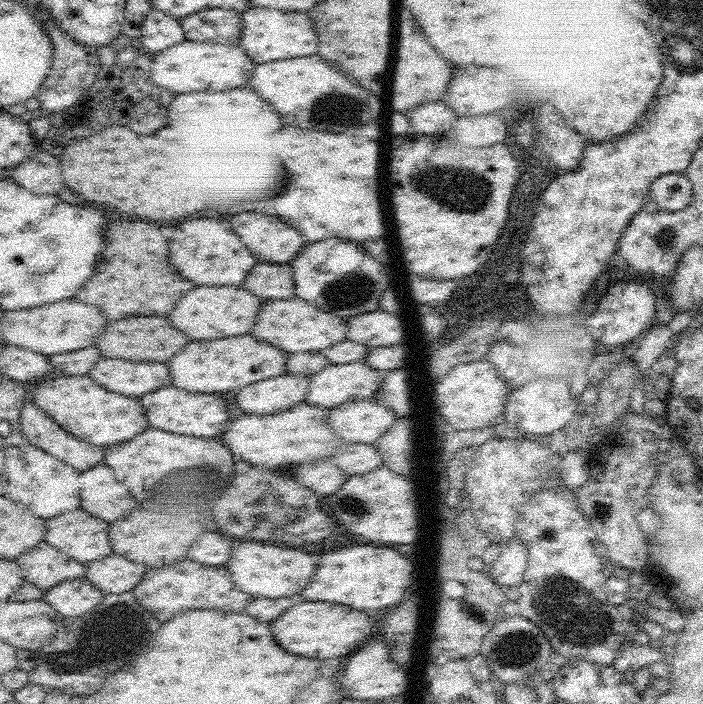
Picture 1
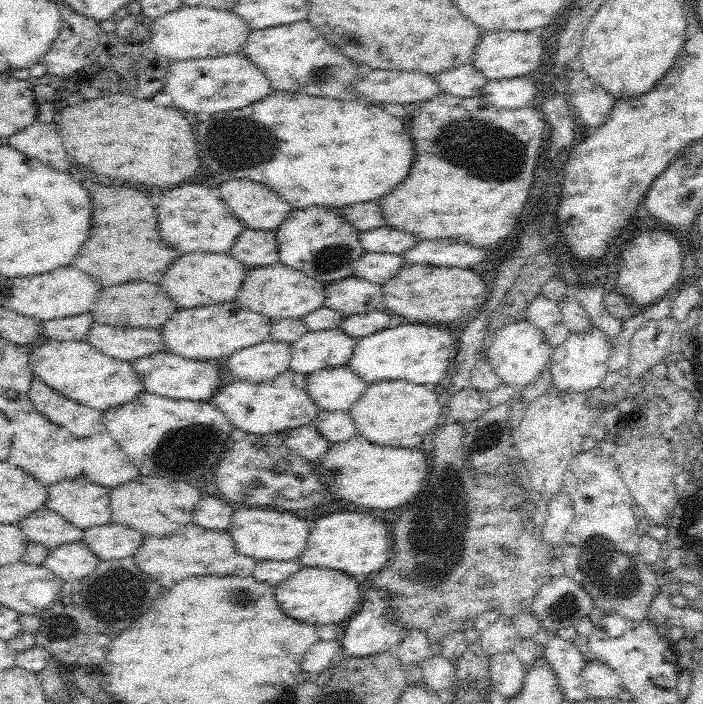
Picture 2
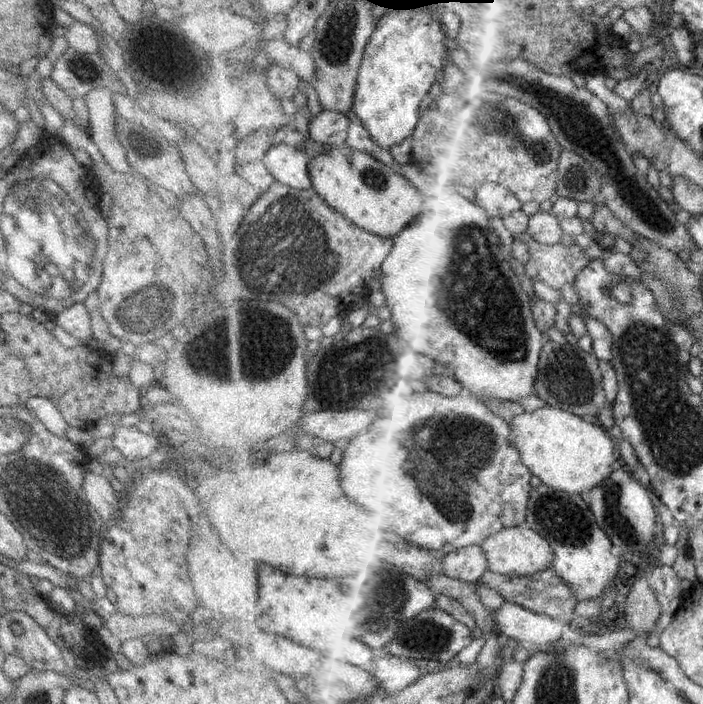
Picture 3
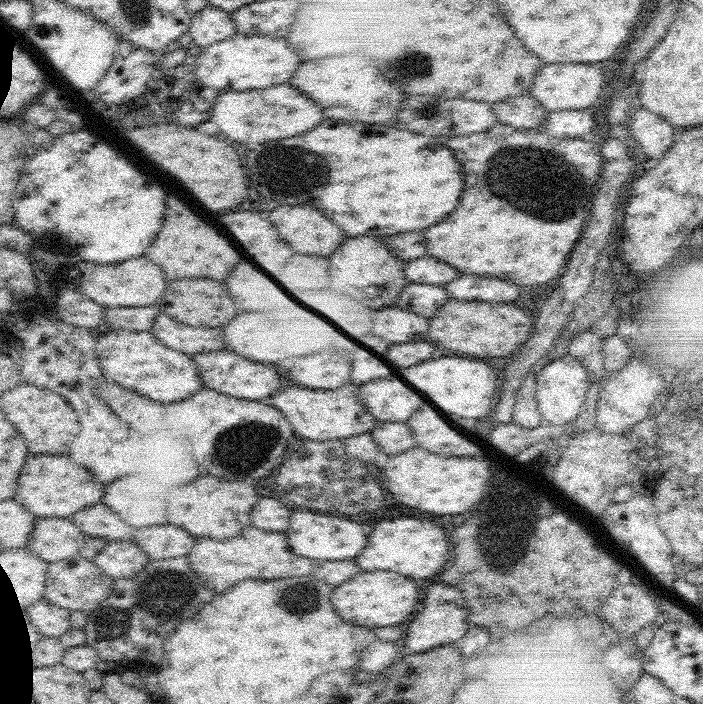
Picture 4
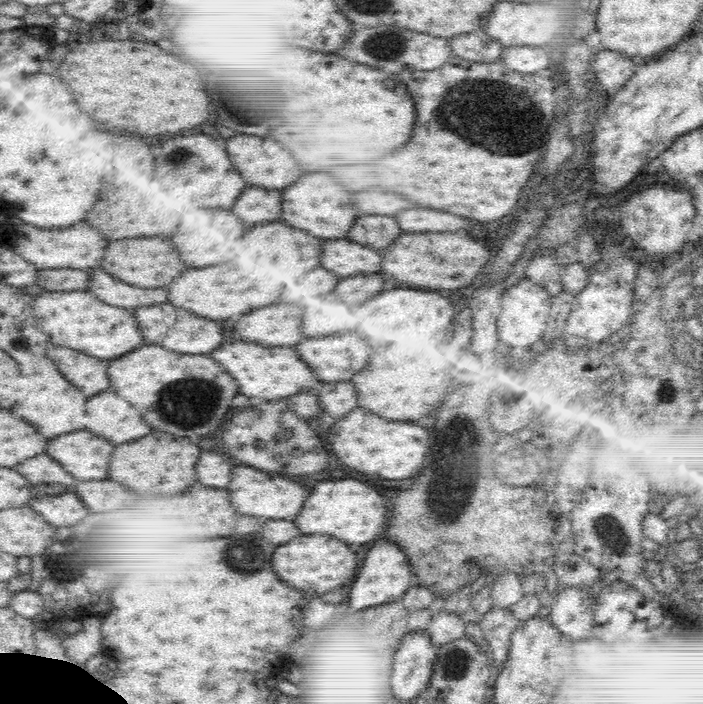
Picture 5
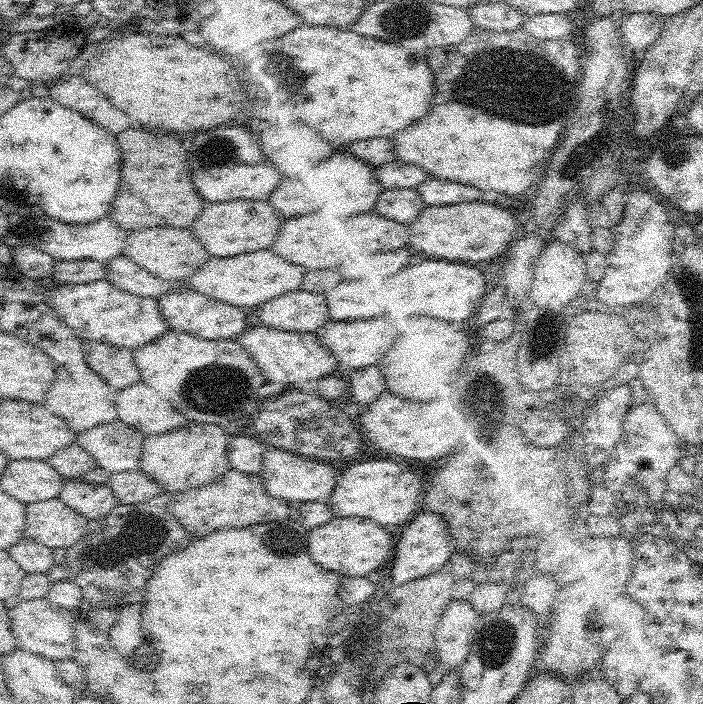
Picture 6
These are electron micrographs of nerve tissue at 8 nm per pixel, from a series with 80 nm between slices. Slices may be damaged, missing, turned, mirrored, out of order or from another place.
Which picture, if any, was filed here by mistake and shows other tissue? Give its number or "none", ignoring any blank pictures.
3

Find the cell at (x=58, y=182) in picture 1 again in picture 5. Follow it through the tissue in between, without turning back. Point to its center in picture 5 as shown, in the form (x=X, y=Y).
(x=45, y=93)

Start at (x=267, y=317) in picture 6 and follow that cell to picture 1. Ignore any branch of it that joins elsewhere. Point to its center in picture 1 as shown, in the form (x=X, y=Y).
(x=267, y=397)

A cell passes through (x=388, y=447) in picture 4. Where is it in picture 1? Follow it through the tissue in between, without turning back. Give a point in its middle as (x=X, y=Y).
(x=356, y=459)

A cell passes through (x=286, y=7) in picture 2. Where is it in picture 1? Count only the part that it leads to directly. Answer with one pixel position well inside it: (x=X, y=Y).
(x=268, y=36)

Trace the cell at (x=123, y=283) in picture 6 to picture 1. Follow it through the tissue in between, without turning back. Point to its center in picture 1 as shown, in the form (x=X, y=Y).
(x=134, y=380)

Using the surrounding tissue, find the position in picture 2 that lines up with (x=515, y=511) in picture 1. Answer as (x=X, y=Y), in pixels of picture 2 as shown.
(x=560, y=474)

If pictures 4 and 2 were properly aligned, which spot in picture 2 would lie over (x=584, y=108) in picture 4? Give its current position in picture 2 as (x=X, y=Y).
(x=522, y=75)

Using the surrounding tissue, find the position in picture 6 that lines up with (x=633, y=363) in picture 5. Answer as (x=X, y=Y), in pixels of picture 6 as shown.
(x=668, y=327)

